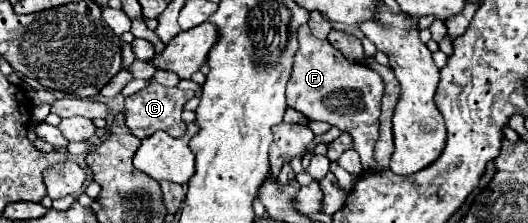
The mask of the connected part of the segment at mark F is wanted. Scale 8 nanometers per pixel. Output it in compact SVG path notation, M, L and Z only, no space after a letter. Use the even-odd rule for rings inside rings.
M307 26L299 28L299 50L295 66L287 84L287 104L299 110L307 120L323 120L339 130L351 134L353 148L359 152L363 170L379 170L374 159L374 148L379 138L379 114L383 98L383 80L371 68L349 62L341 50L331 46L329 40L315 38Z

